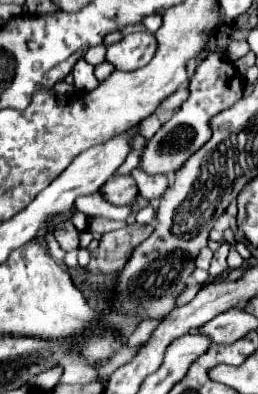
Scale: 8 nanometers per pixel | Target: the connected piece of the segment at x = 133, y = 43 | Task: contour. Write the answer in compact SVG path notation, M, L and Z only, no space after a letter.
M148 30L128 34L120 42L108 46L106 60L116 66L116 70L136 70L148 60L152 60L156 52L156 36Z

